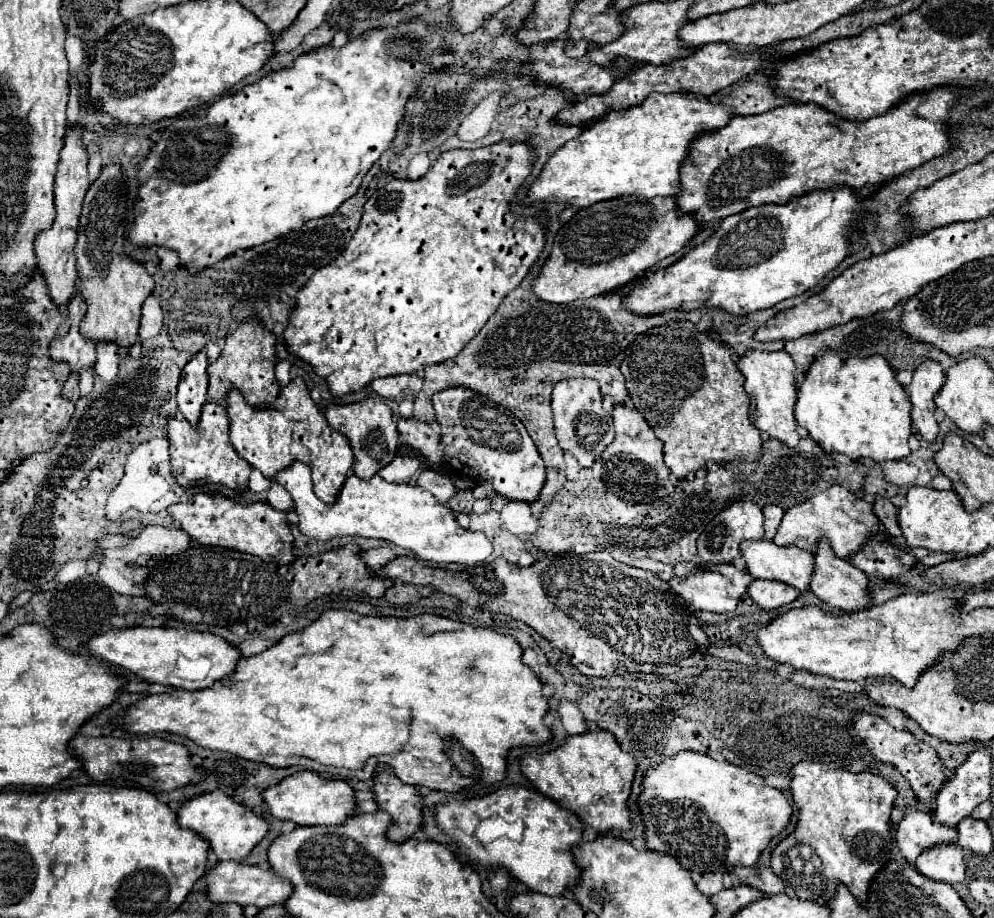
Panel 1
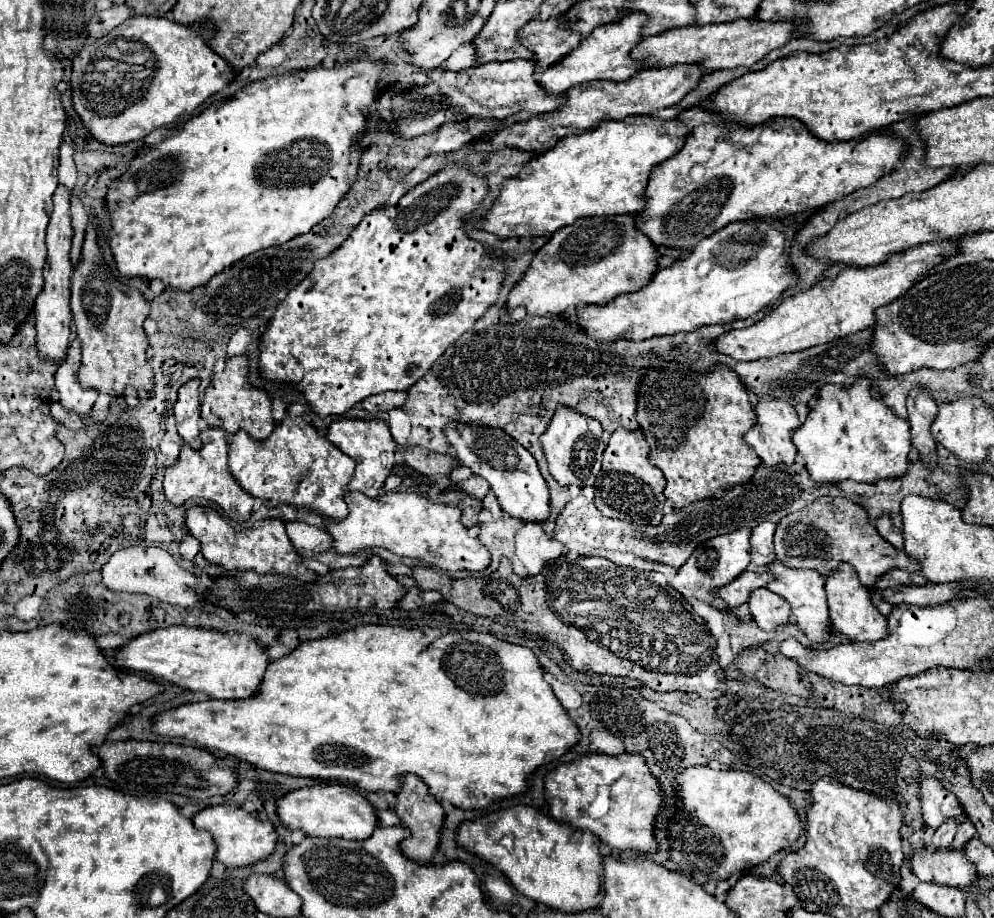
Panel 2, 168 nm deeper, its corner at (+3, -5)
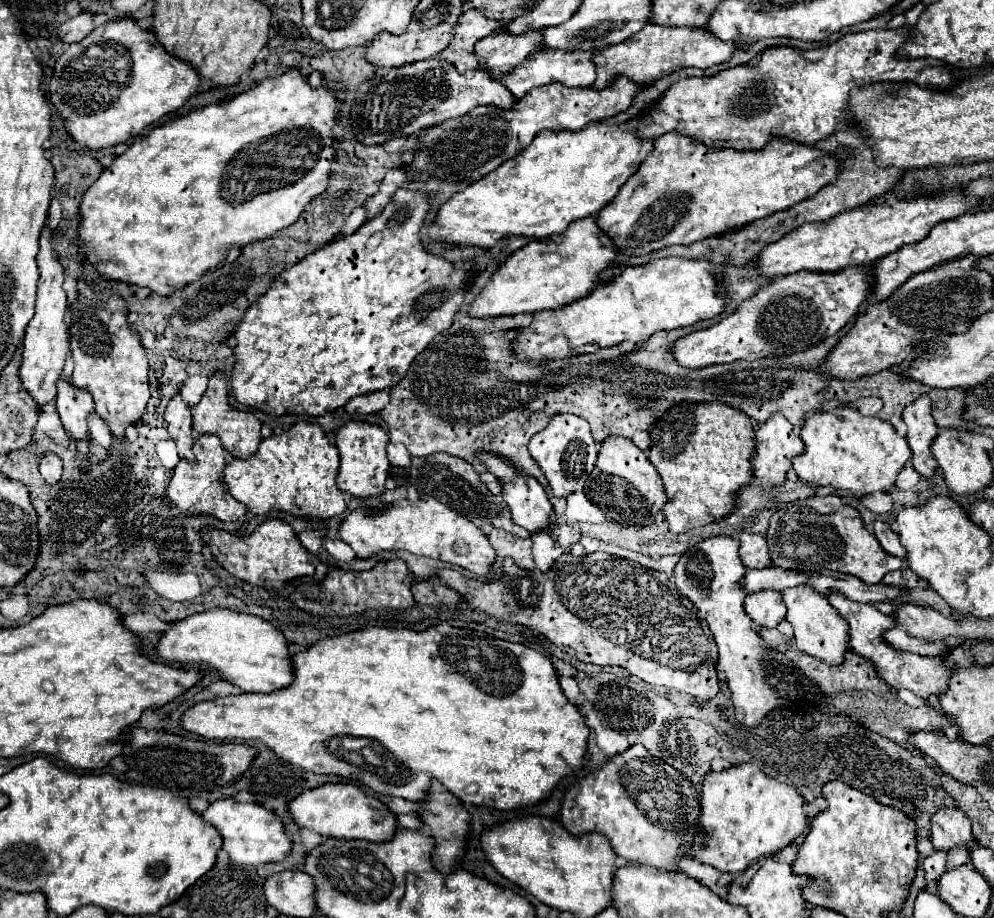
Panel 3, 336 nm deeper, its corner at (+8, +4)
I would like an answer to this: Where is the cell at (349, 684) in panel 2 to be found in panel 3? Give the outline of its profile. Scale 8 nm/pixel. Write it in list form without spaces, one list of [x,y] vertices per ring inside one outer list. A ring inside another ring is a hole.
[[[447,623],[429,627],[425,631],[411,631],[411,629],[389,629],[389,627],[365,627],[365,629],[357,629],[357,631],[349,631],[345,635],[337,635],[337,637],[325,637],[319,639],[317,643],[313,643],[307,651],[295,653],[291,657],[291,665],[293,665],[293,683],[277,689],[273,693],[241,693],[241,695],[229,695],[229,697],[217,697],[211,701],[201,701],[193,707],[189,707],[181,721],[179,727],[189,731],[189,733],[197,733],[201,737],[207,739],[221,739],[221,741],[231,741],[231,739],[257,739],[263,745],[267,745],[277,757],[281,757],[283,761],[289,761],[291,765],[297,765],[305,771],[313,771],[313,773],[333,773],[339,775],[347,781],[363,781],[367,787],[371,787],[377,793],[385,793],[391,797],[403,797],[409,801],[417,801],[417,797],[421,797],[421,793],[425,793],[425,789],[429,789],[429,781],[435,777],[441,781],[441,785],[445,789],[449,789],[457,799],[465,801],[465,803],[473,803],[473,805],[487,805],[491,809],[515,809],[515,807],[525,807],[525,805],[535,805],[543,799],[549,797],[551,789],[557,785],[557,781],[567,775],[577,771],[579,767],[583,767],[585,761],[585,749],[587,749],[587,735],[589,729],[581,717],[581,713],[577,711],[575,705],[567,703],[567,697],[563,695],[559,681],[557,681],[557,673],[551,665],[551,661],[537,653],[531,647],[525,647],[523,643],[509,643],[509,641],[501,641],[497,637],[489,637],[485,633],[477,633],[477,631],[469,631],[469,629],[457,629],[451,627]],[[339,735],[353,735],[353,737],[367,737],[373,739],[381,745],[383,751],[393,755],[393,763],[383,763],[377,773],[367,771],[365,767],[359,765],[351,765],[349,761],[343,761],[341,757],[333,755],[329,751],[329,741],[333,737]]]

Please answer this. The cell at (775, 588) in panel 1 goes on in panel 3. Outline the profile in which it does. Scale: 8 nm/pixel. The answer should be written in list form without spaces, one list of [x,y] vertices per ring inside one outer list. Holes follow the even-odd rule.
[[[773,589],[749,593],[743,607],[759,627],[777,627],[785,619],[783,597],[779,591]]]

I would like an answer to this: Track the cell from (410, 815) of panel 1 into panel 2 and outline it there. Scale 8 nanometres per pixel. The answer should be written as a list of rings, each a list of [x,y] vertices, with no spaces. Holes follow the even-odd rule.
[[[406,774],[402,776],[402,790],[396,794],[398,798],[398,806],[396,806],[396,814],[400,816],[402,824],[406,828],[410,828],[412,836],[406,838],[400,848],[402,852],[418,862],[418,864],[432,864],[432,858],[434,858],[434,852],[438,850],[438,842],[440,842],[440,834],[442,834],[442,828],[444,828],[444,808],[442,804],[428,792],[428,786],[418,778],[418,776],[412,776],[412,774]]]

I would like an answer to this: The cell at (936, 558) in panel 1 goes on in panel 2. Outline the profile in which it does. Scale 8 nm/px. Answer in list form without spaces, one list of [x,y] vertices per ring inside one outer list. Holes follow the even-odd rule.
[[[824,496],[804,506],[802,510],[788,514],[776,526],[774,546],[776,546],[776,560],[782,562],[784,566],[810,568],[820,572],[822,576],[830,572],[826,570],[826,560],[834,560],[836,564],[848,562],[858,574],[860,584],[868,590],[878,582],[880,576],[884,576],[894,568],[902,568],[908,572],[920,570],[916,562],[910,562],[906,552],[900,552],[892,544],[888,544],[870,524],[866,510],[848,498]]]

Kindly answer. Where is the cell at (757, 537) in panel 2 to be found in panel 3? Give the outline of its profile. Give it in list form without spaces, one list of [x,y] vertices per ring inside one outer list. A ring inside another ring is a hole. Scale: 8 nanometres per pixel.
[[[743,531],[739,535],[739,541],[741,541],[739,555],[741,555],[745,567],[761,569],[761,567],[769,567],[771,565],[767,543],[765,543],[765,535]]]

